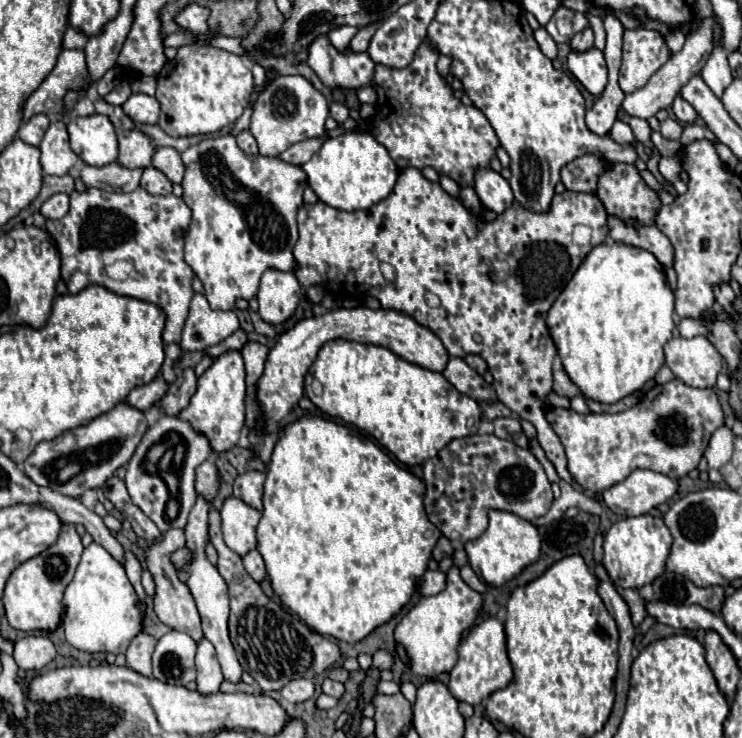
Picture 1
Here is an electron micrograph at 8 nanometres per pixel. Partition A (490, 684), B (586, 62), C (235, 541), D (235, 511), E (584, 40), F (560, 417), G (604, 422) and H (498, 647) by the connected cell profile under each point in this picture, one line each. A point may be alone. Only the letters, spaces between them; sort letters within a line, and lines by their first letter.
A H
B
C D
E
F G

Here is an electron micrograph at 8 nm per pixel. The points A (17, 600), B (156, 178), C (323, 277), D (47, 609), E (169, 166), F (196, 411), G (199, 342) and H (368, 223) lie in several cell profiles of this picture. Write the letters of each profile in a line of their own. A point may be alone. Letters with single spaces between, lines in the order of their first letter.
A D
B
C H
E
F
G

